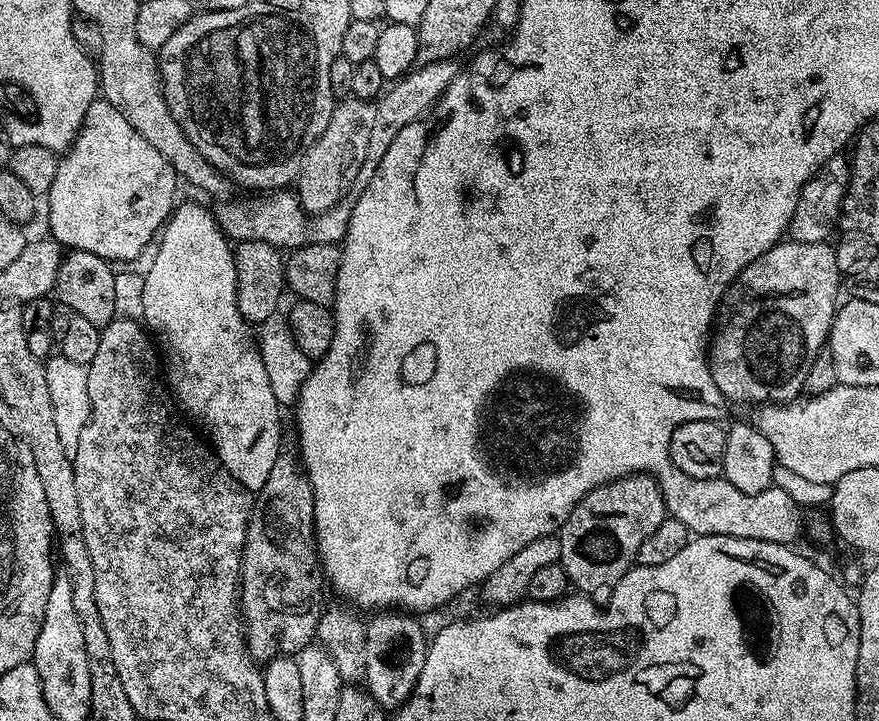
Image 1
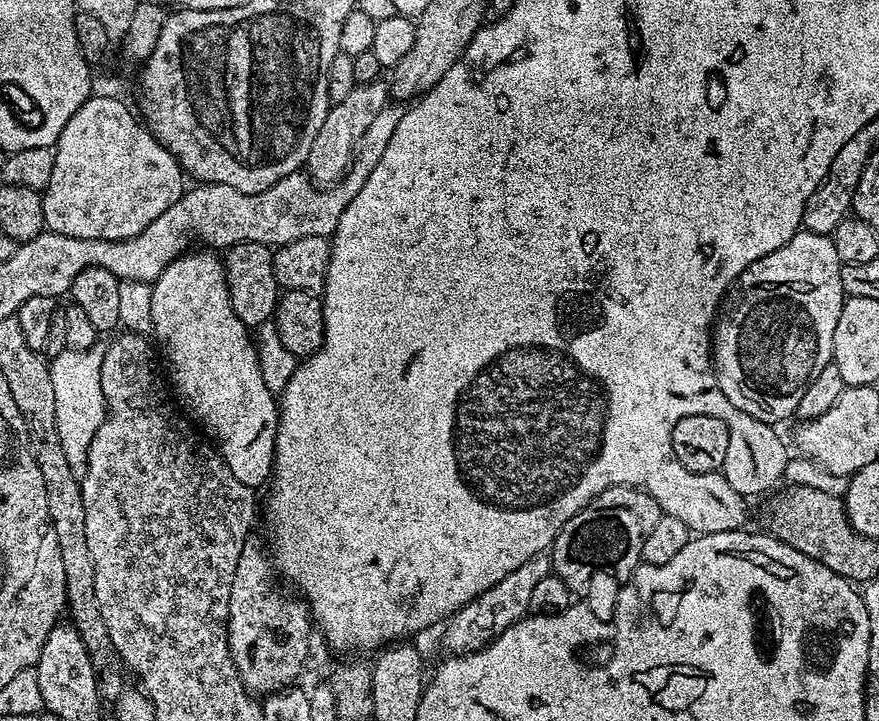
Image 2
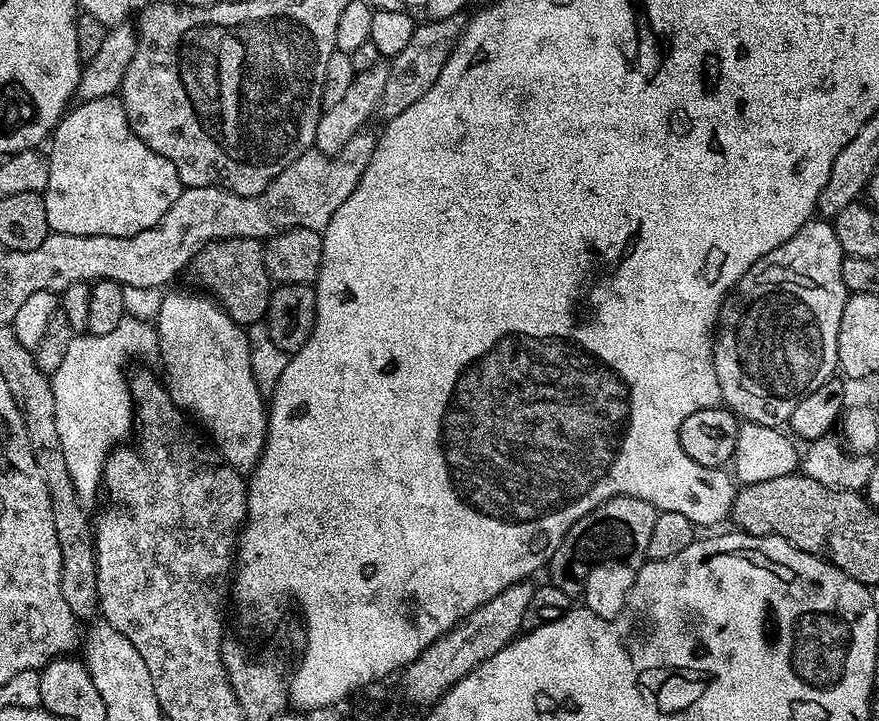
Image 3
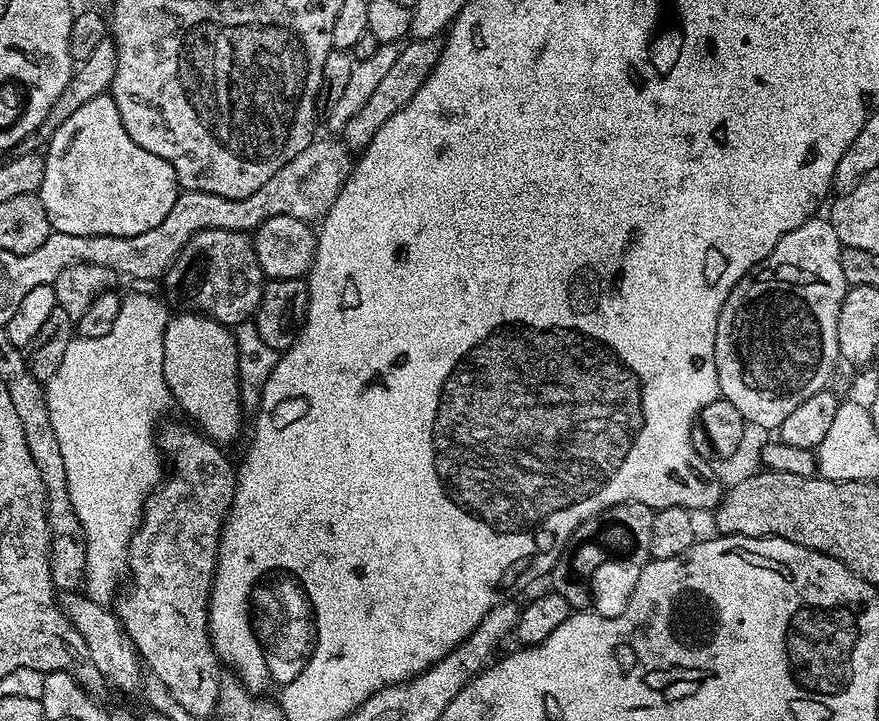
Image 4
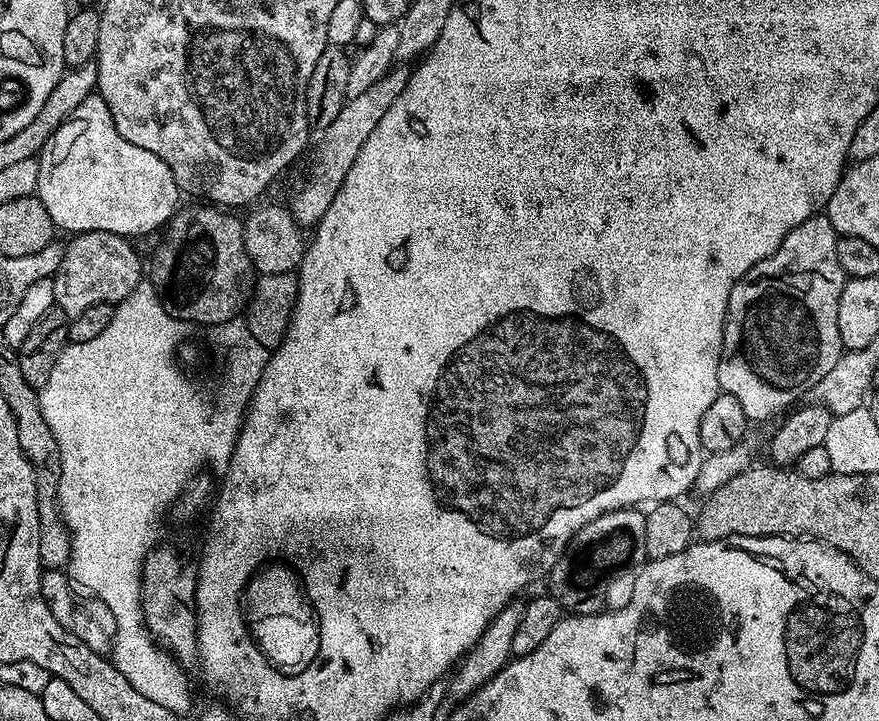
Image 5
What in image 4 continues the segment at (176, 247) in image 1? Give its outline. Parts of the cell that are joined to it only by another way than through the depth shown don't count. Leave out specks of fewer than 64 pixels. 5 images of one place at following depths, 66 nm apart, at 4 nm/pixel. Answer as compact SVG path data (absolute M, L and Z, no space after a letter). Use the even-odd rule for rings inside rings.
M194 312L173 315L164 331L164 377L175 405L184 410L191 423L209 440L228 446L240 436L245 409L240 394L238 346L231 327Z

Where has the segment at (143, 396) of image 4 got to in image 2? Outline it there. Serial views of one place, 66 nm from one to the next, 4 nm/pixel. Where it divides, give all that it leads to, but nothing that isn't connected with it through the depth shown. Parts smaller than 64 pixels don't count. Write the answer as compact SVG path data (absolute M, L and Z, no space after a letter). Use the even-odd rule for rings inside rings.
M96 346L89 348L86 352L75 352L73 348L67 347L50 360L54 382L56 433L58 438L62 438L62 450L66 454L66 462L70 462L70 466L78 474L83 473L84 463L88 461L88 447L98 426L102 426L106 415L100 381L103 357L103 351Z

